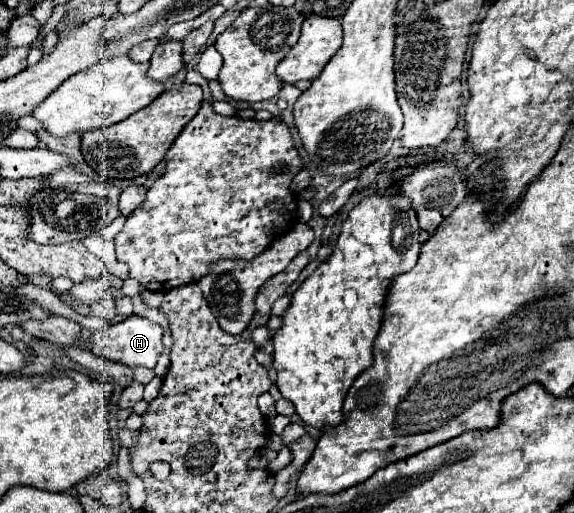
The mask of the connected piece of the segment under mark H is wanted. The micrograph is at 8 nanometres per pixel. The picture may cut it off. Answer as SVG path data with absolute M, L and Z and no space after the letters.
M134 314L134 316L124 318L124 320L118 322L118 324L112 324L108 330L94 332L94 336L92 336L90 340L86 340L84 346L86 346L88 350L92 350L94 354L98 354L98 356L104 356L104 358L108 358L108 360L126 364L126 366L130 366L130 368L136 368L136 366L154 368L158 356L160 356L162 350L164 350L162 336L164 336L162 326L158 326L156 322L150 322L148 318L142 318L142 316L136 316L136 314Z

